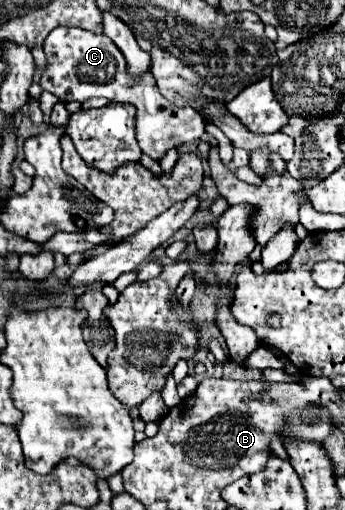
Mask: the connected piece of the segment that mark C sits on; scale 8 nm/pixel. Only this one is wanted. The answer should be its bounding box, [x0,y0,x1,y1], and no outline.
[41,27,205,159]

